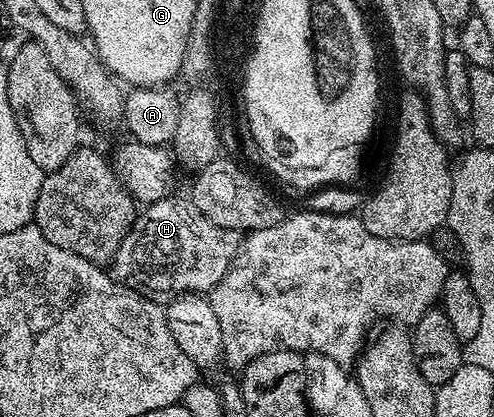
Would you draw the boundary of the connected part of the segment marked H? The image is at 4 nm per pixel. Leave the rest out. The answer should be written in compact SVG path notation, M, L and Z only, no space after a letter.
M170 196L158 202L148 203L145 210L133 219L133 226L127 236L119 244L111 259L111 273L118 282L127 288L137 290L146 296L176 296L178 294L191 294L194 292L208 292L223 280L223 276L233 267L241 252L243 234L240 230L228 230L211 224L207 217L199 212L188 197L177 198Z

